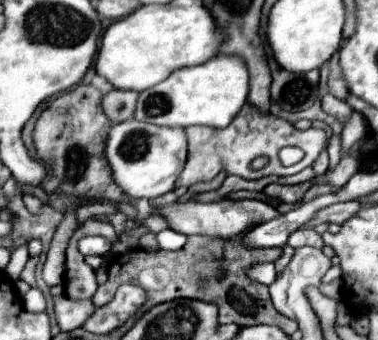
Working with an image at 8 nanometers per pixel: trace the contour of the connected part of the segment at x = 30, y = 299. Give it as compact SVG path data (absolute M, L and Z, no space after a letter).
M30 289L26 295L24 295L24 307L28 311L44 311L46 309L46 299L42 295L40 289Z

